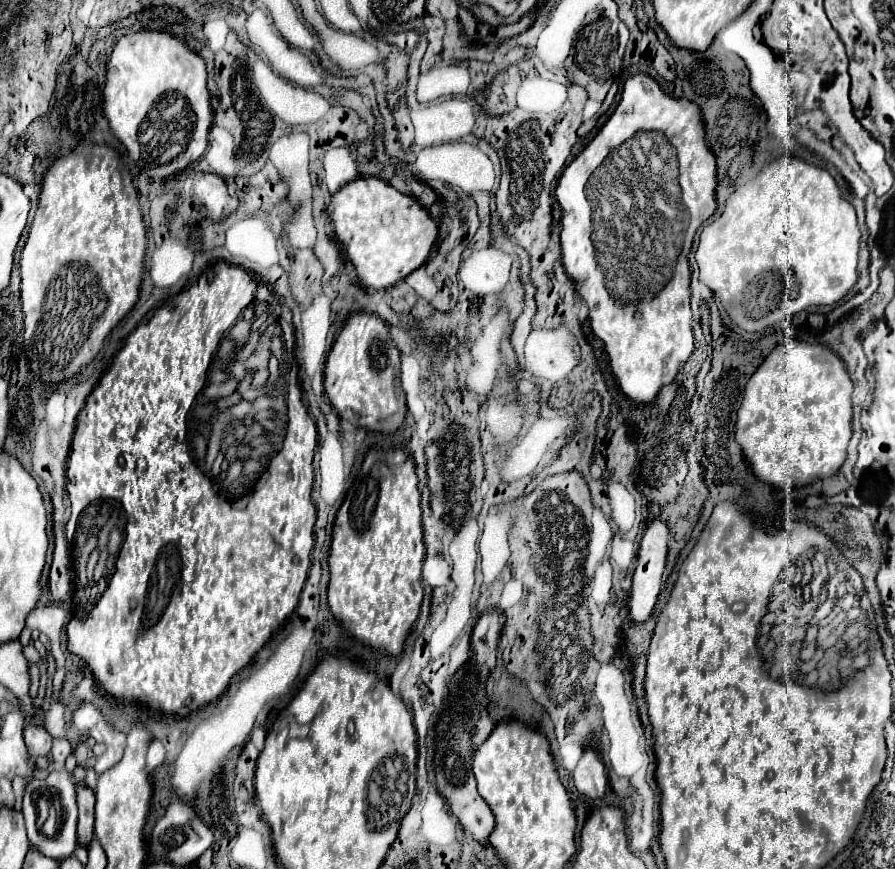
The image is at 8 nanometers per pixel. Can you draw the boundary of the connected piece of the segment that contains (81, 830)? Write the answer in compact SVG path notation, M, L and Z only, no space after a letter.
M78 783L76 801L78 801L78 839L82 845L88 845L94 833L94 793L92 789Z

